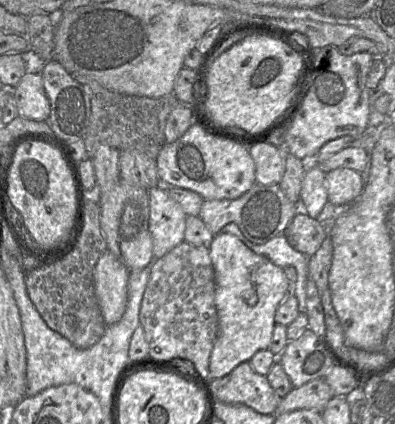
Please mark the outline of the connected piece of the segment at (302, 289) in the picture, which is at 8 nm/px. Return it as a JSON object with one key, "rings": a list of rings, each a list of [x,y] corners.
{"rings":[[[235,223],[225,225],[222,232],[236,236],[254,253],[269,258],[281,268],[293,266],[297,272],[295,297],[298,301],[298,309],[300,313],[306,313],[306,284],[309,278],[308,256],[294,249],[285,234],[278,235],[264,244],[254,244],[243,235]]]}

